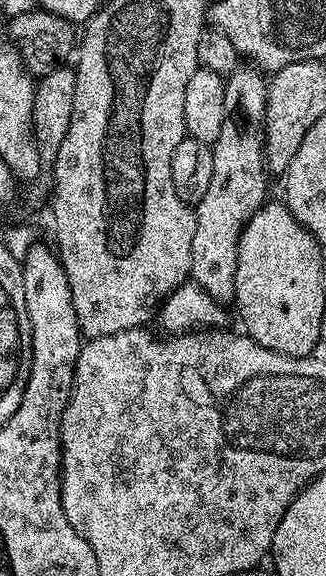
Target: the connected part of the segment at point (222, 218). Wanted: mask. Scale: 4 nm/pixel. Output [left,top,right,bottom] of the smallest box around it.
[189,64,267,304]

